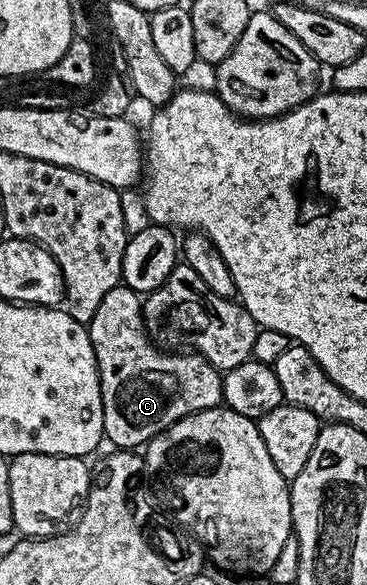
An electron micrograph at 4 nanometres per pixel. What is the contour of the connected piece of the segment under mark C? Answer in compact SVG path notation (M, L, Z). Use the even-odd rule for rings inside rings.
M125 284L112 288L112 292L104 296L104 301L100 303L100 308L96 308L96 316L92 316L88 329L98 365L98 379L104 404L102 433L105 441L111 442L111 447L145 447L156 435L164 433L169 426L176 424L176 420L223 405L222 374L201 354L158 349L146 332L140 296L135 290L129 290Z

